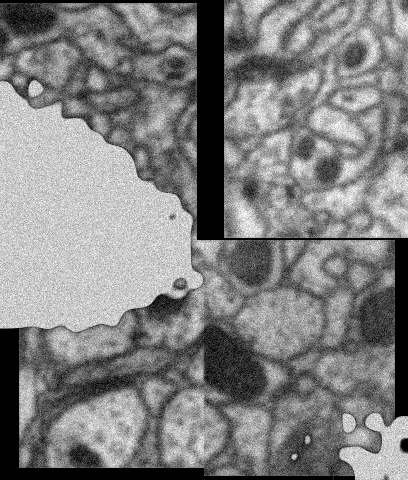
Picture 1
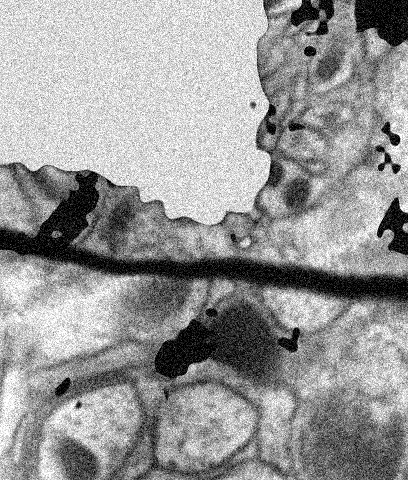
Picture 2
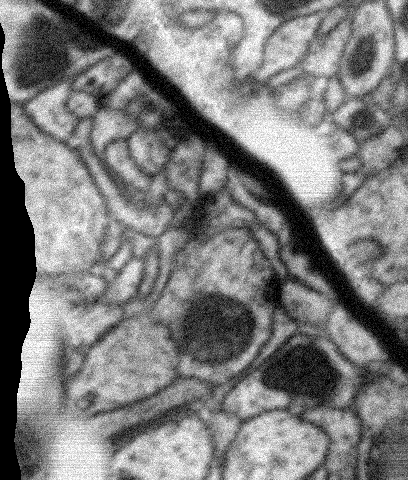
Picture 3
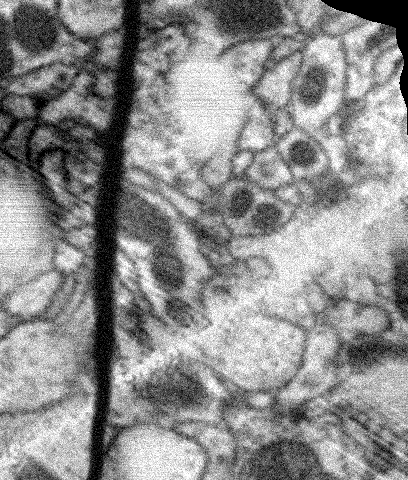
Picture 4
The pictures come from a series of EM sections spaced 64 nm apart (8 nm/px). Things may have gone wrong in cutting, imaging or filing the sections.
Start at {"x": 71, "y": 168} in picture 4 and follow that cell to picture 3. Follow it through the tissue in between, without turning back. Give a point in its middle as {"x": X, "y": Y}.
{"x": 150, "y": 152}

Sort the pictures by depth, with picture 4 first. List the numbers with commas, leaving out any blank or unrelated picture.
4, 3, 2, 1

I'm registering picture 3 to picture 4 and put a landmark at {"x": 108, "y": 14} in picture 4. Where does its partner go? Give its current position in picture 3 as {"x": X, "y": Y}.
{"x": 123, "y": 30}

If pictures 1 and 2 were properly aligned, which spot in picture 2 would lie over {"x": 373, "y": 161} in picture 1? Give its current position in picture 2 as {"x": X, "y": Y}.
{"x": 343, "y": 180}

